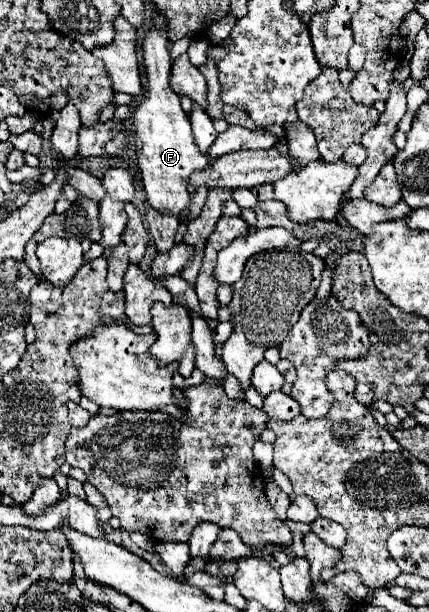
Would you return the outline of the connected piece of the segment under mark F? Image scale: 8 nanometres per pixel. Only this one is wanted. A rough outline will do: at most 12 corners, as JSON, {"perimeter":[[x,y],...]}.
{"perimeter":[[165,30],[143,38],[145,98],[133,106],[137,164],[157,212],[201,212],[187,190],[209,164],[169,88]]}

